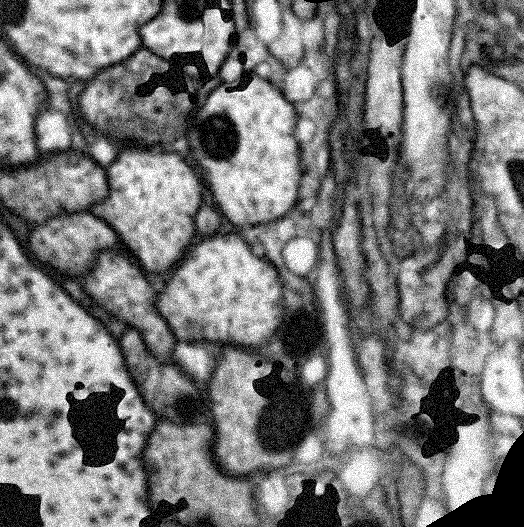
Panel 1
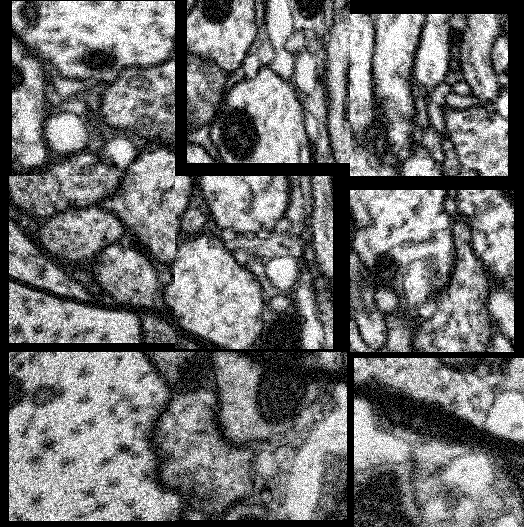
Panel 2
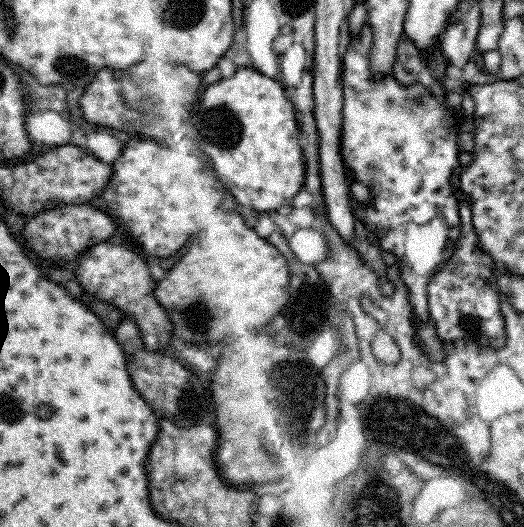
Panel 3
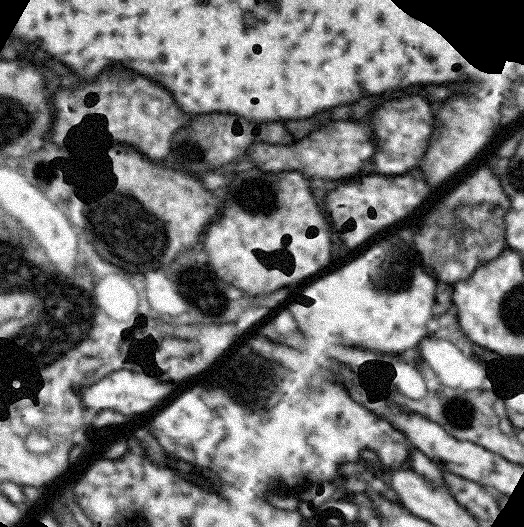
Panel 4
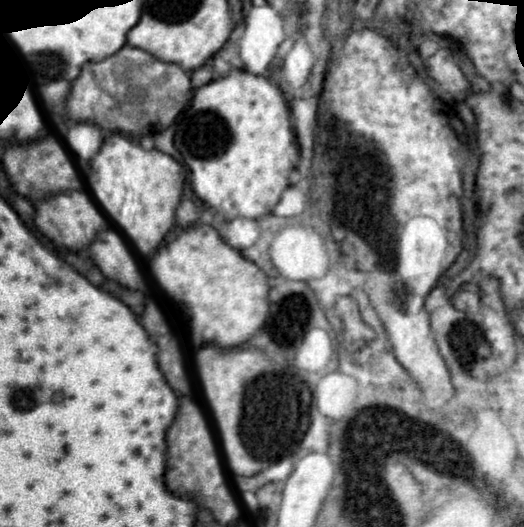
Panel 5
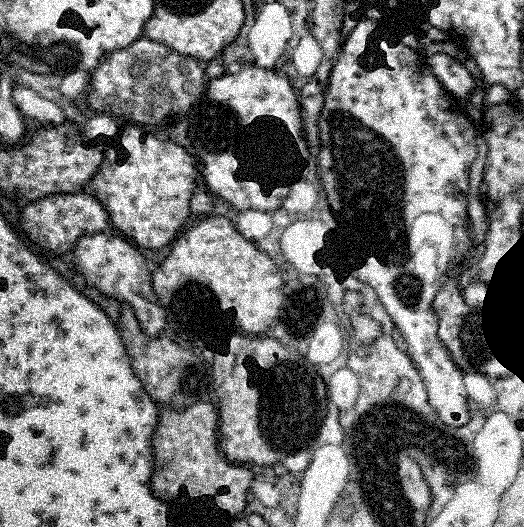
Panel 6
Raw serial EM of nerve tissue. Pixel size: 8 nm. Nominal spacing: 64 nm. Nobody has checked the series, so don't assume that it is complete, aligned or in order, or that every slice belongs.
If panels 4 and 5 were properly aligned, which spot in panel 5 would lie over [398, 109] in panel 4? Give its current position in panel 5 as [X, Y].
[60, 234]

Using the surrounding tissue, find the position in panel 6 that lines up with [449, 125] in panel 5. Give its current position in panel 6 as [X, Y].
[455, 122]

